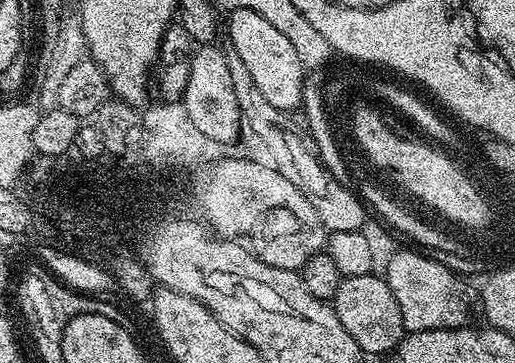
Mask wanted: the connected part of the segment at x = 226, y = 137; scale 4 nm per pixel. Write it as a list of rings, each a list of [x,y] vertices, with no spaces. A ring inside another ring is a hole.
[[[218,44],[199,45],[191,55],[189,67],[189,83],[185,87],[181,98],[181,106],[187,112],[186,124],[197,127],[209,141],[216,141],[224,147],[230,146],[239,136],[239,113],[236,100],[236,92],[233,91],[232,76],[229,75],[228,64],[224,50]]]

